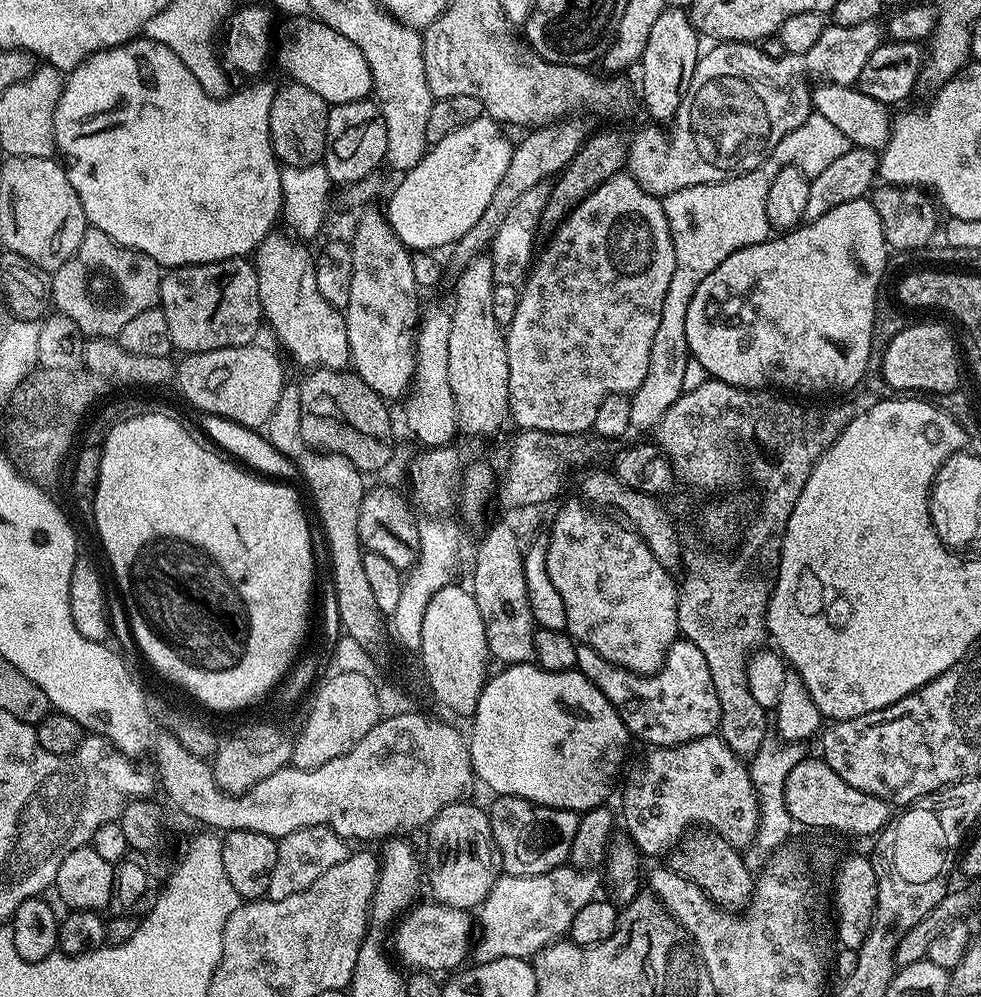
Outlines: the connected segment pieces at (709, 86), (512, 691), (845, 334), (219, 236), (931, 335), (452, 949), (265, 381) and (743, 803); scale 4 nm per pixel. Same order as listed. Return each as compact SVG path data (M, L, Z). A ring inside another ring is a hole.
M862 22L862 26L843 28L829 23L822 30L822 38L818 38L810 50L797 56L785 55L782 60L762 54L760 47L752 42L713 43L712 49L697 59L694 78L690 78L686 94L675 116L671 117L672 133L667 136L660 128L644 128L633 138L632 144L630 140L626 148L627 175L632 176L642 190L661 198L690 186L717 184L745 176L763 164L786 134L802 126L802 122L812 115L814 109L808 76L813 76L816 82L849 86L859 81L869 54L882 43L882 28L878 25L876 22Z
M535 663L530 664L510 664L507 665L496 677L493 675L487 681L482 690L482 694L478 698L478 706L474 715L471 717L472 723L472 740L467 741L468 753L472 759L472 771L475 779L480 780L486 787L496 796L517 796L518 798L526 798L535 804L542 806L550 806L551 808L569 808L571 812L583 814L591 810L591 808L599 808L605 803L604 800L612 792L612 783L616 780L616 775L620 772L620 767L624 764L624 755L628 752L628 740L630 741L630 733L628 727L622 722L622 718L614 710L614 706L610 706L610 702L602 694L602 690L598 690L598 686L590 683L579 670L571 672L547 672L542 670Z
M868 198L834 206L834 210L822 214L816 220L808 220L783 234L773 235L760 244L751 244L730 254L730 258L726 258L726 262L722 262L714 274L706 274L706 278L702 278L698 290L694 290L694 298L690 298L690 310L686 310L686 342L691 359L702 362L711 379L721 380L735 388L772 389L784 394L795 394L800 398L812 398L808 396L836 396L839 392L848 392L851 388L858 387L860 379L868 372L868 360L873 359L871 334L878 305L876 295L880 292L880 279L884 276L888 255L890 249L884 241L882 218L878 218L878 210L874 210L872 201Z
M132 38L123 44L101 47L87 58L79 61L67 73L62 98L58 98L58 110L54 114L54 134L59 155L66 161L66 171L91 227L110 234L114 242L138 250L165 269L180 268L184 264L219 264L221 260L234 260L255 253L264 239L270 235L282 212L281 165L272 149L270 138L270 106L274 106L276 88L268 84L252 84L241 92L233 91L227 98L206 94L190 74L186 62L166 46L151 38Z
M923 322L909 323L901 330L889 344L884 352L884 380L892 388L913 388L913 393L928 394L924 392L952 392L960 384L960 356L956 353L956 340L953 333L944 336L940 328L928 328Z
M435 902L427 903L417 903L411 910L403 913L402 919L395 925L395 928L397 927L395 955L397 957L400 955L409 964L409 969L448 974L459 969L467 961L464 959L468 956L468 947L471 944L473 947L474 944L474 936L472 940L474 916L466 908L455 908Z
M260 342L219 348L205 352L189 352L183 357L184 361L176 364L175 383L180 383L180 392L200 411L200 414L221 416L227 420L238 422L247 428L263 429L268 423L270 414L274 414L274 406L278 406L278 398L282 394L286 377L280 360L268 348L263 348Z
M719 735L703 736L685 744L675 744L669 748L653 747L644 756L644 761L632 772L632 777L624 784L624 801L620 808L624 811L624 828L627 839L631 840L645 857L660 856L669 846L674 836L683 837L684 823L698 820L716 835L733 846L741 846L755 833L760 811L756 806L756 796L752 793L752 773L749 765L726 746Z

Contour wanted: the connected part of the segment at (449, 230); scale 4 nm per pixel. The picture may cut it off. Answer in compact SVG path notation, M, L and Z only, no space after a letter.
M479 116L470 126L462 126L462 130L454 130L442 138L442 142L431 145L428 151L409 172L399 177L400 185L392 192L388 200L386 215L394 234L409 250L437 250L447 244L455 245L482 218L486 206L490 206L490 198L494 198L494 190L498 190L498 182L502 182L502 174L510 166L513 141L504 137L505 129L491 116Z

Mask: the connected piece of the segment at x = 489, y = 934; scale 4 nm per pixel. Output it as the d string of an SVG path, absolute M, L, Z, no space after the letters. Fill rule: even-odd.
M561 866L550 870L545 876L509 876L507 874L501 875L496 881L496 885L490 890L490 894L485 898L483 904L478 909L478 924L484 927L484 937L479 937L478 948L480 944L481 957L484 960L497 960L498 958L518 958L523 960L531 958L536 955L540 949L544 948L547 944L559 941L561 937L567 933L569 926L574 922L574 914L578 914L578 910L582 910L582 906L586 906L586 902L590 902L597 895L596 887L601 887L602 880L596 877L595 871L581 872L571 866Z

